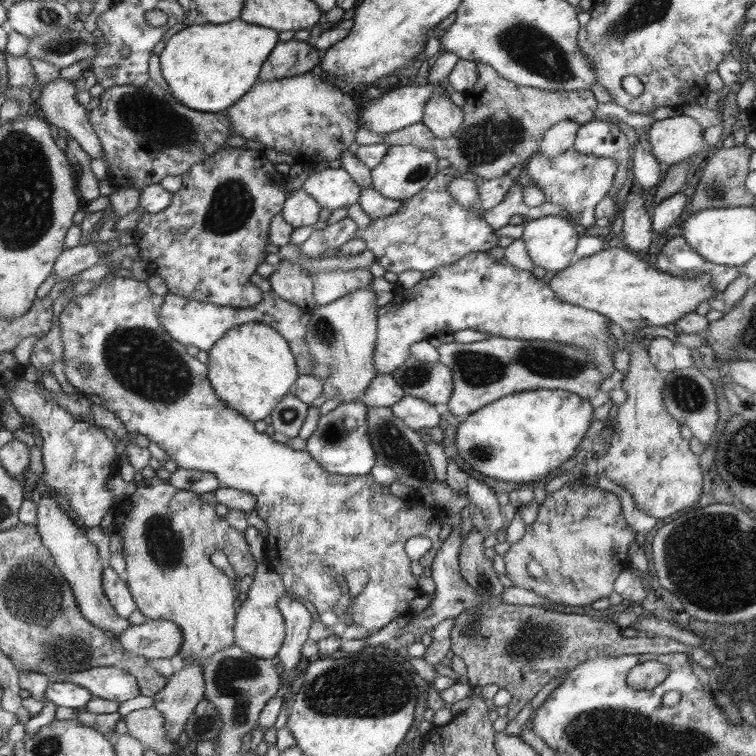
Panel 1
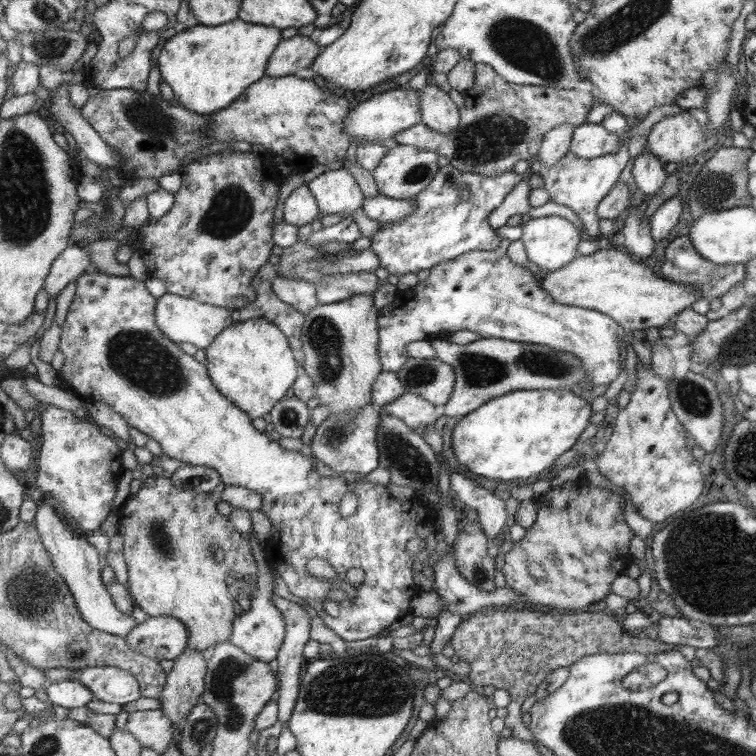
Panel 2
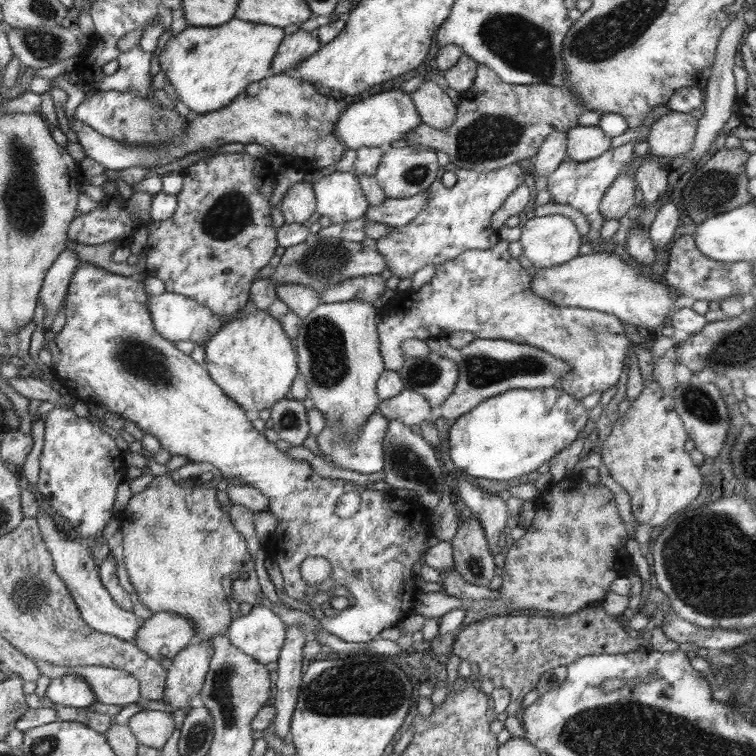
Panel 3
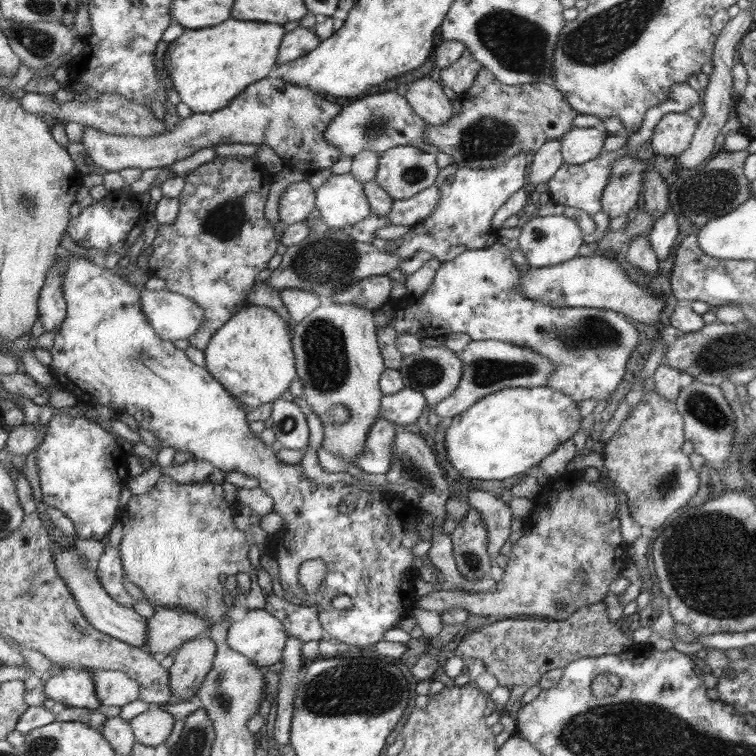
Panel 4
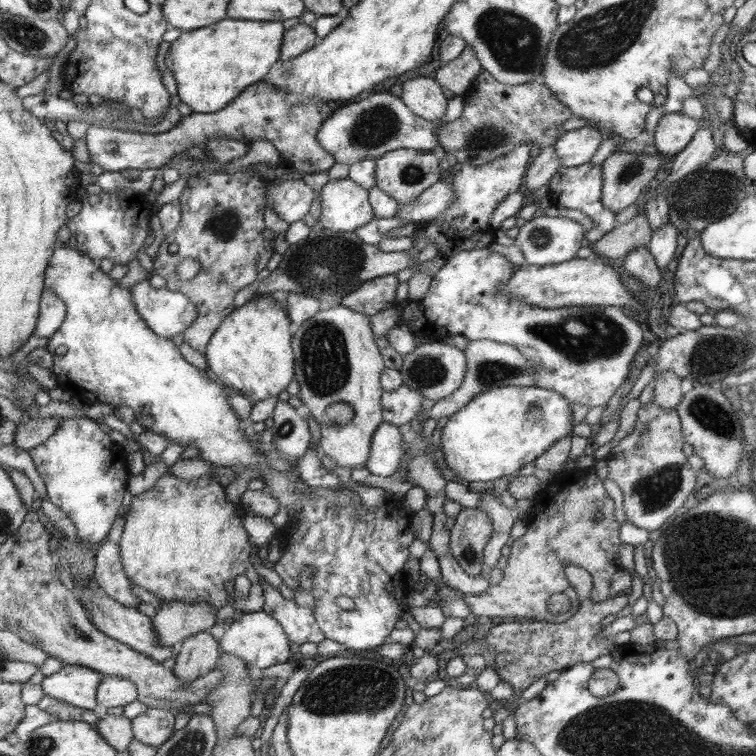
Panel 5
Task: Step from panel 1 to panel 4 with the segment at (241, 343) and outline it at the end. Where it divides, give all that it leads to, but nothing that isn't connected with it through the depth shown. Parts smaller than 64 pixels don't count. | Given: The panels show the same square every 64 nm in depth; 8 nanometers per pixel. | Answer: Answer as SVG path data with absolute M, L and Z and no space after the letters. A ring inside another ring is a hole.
M250 302L250 306L240 309L240 312L215 333L207 348L203 350L205 365L235 399L244 403L243 408L248 413L252 412L261 404L282 398L282 394L291 388L292 381L299 377L291 336L289 324L284 322L274 309Z

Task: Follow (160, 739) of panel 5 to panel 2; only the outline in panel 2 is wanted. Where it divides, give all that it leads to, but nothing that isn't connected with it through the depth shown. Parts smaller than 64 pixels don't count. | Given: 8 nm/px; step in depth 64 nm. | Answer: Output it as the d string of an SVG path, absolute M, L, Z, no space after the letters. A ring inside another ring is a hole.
M140 710L128 716L125 726L142 747L164 753L173 740L172 721L162 710Z

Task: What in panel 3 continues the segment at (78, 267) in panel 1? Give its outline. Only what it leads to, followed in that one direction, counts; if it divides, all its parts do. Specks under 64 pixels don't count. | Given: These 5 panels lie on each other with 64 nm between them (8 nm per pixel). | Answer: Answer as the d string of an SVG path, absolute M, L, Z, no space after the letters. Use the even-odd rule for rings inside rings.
M64 250L46 272L46 280L40 290L40 302L44 304L45 314L50 318L54 319L64 306L71 276L79 264L81 262L73 251Z

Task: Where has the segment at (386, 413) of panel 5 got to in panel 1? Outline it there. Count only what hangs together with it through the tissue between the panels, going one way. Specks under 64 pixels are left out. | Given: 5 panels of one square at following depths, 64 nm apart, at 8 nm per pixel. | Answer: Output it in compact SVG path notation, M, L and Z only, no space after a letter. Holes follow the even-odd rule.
M404 395L400 401L391 406L392 412L400 417L412 430L430 428L440 422L440 412L432 403L412 395Z

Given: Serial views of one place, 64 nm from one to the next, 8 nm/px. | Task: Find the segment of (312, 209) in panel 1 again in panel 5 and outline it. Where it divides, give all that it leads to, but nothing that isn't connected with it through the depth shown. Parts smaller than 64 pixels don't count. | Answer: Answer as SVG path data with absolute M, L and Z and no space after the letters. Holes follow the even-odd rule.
M302 178L286 180L267 187L267 204L280 219L287 223L302 221L314 200L312 188Z

